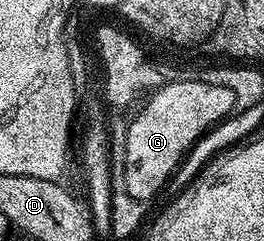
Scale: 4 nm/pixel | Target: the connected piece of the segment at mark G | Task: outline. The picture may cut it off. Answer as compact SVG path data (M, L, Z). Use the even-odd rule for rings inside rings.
M190 78L177 80L174 84L162 83L144 104L145 109L128 121L125 130L123 182L127 182L127 194L131 194L131 198L149 202L164 186L165 179L178 171L193 145L234 111L235 95L224 86L208 85Z

